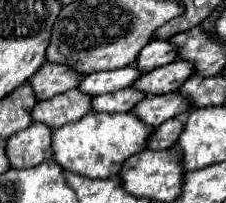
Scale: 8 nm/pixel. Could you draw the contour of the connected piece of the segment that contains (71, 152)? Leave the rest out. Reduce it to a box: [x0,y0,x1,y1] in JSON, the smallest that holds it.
[53,112,153,178]

